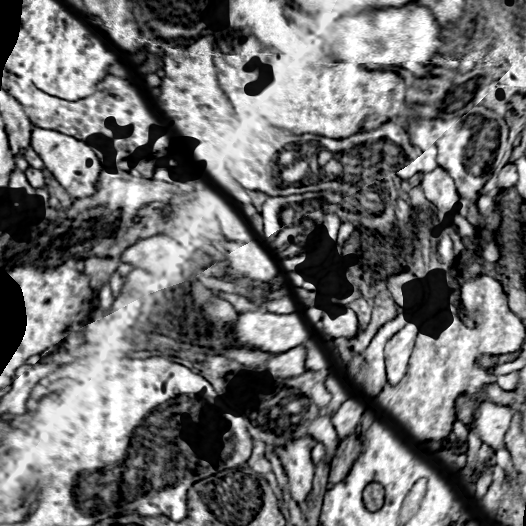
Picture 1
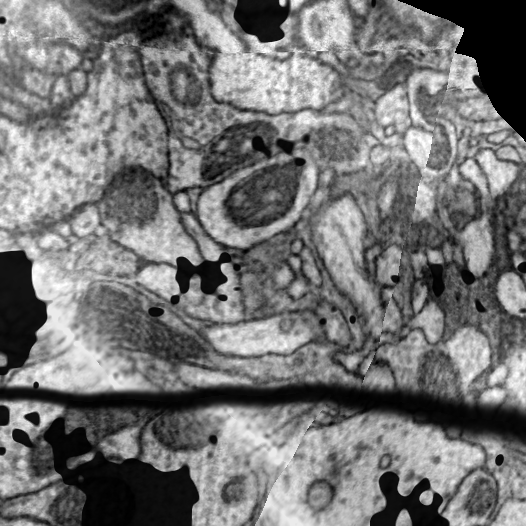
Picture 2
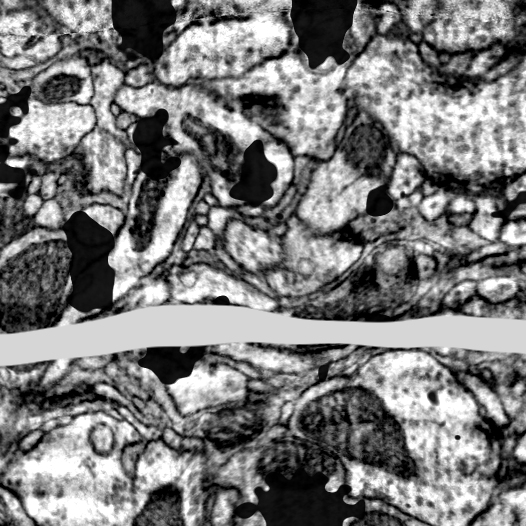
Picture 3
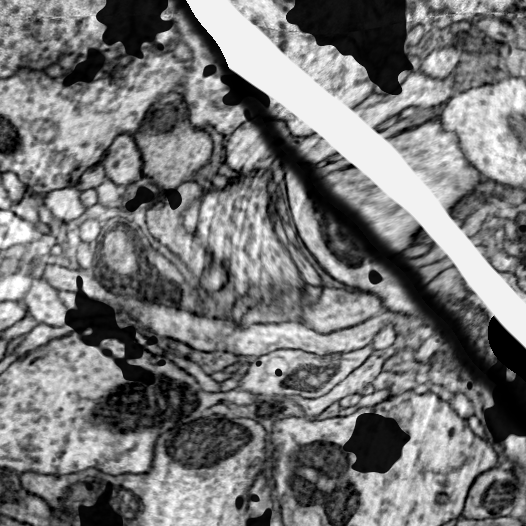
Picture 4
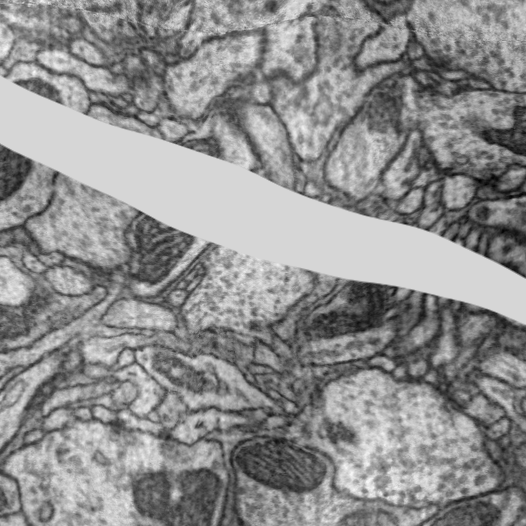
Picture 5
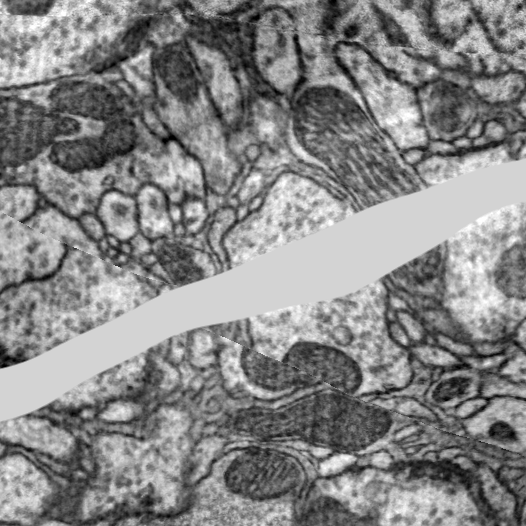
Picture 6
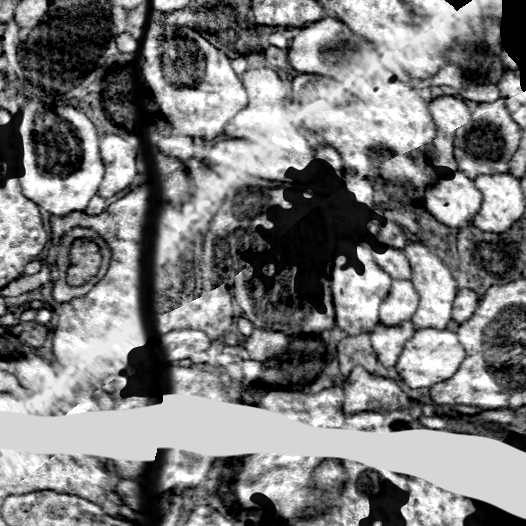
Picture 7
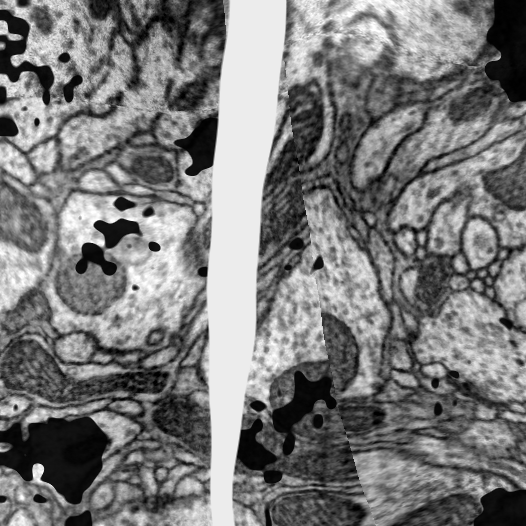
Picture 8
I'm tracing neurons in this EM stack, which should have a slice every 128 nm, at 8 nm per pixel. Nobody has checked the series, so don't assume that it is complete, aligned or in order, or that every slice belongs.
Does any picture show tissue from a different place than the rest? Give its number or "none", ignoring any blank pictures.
7

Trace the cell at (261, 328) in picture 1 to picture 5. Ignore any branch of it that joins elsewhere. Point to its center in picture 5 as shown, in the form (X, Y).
(130, 312)

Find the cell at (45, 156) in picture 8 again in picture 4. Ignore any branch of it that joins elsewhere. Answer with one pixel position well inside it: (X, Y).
(441, 62)

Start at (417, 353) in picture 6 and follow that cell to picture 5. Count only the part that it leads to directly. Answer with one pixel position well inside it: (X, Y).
(177, 297)

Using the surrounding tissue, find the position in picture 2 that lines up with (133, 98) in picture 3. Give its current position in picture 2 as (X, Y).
(367, 124)

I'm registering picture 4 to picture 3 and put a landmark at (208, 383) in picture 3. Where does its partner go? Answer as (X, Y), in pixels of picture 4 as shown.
(304, 369)

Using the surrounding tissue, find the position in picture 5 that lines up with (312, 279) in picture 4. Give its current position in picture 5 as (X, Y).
(181, 299)

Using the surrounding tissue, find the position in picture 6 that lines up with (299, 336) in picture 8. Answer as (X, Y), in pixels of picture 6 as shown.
(349, 325)

